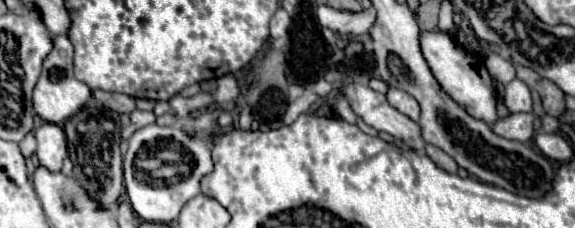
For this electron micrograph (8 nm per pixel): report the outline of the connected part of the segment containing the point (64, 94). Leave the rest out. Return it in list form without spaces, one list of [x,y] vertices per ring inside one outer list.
[[[57,35],[57,37],[53,37],[53,45],[55,45],[53,51],[49,53],[49,57],[43,63],[45,71],[41,73],[41,77],[33,89],[33,111],[44,121],[59,124],[71,118],[85,106],[91,97],[91,89],[73,77],[73,45],[71,45],[71,41],[65,35]]]

